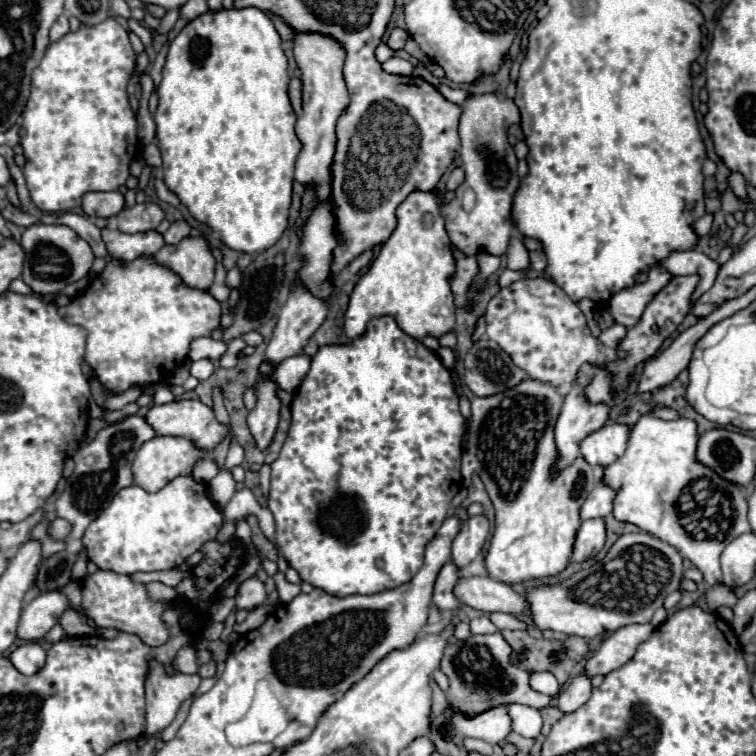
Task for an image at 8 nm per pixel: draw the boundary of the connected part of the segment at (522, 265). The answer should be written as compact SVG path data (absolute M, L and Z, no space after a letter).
M515 236L511 240L511 246L507 250L507 268L521 270L521 272L529 270L529 254L527 254L527 248L523 246L521 236Z

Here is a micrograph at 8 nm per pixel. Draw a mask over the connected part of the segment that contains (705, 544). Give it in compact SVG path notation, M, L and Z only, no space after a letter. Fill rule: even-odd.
M643 414L637 424L631 428L631 444L627 446L627 452L613 464L603 468L601 480L609 484L609 488L617 488L617 496L613 500L613 516L619 522L631 522L639 526L643 532L649 532L669 544L673 544L683 558L691 560L693 566L697 566L703 572L703 580L707 588L713 588L717 584L723 584L721 580L721 564L719 556L721 550L729 540L735 540L743 532L749 530L747 520L747 498L741 486L729 484L721 480L713 470L705 468L703 464L695 462L695 448L697 448L697 424L689 418L679 418L675 422L667 422L661 418L655 418L653 414ZM707 478L715 490L719 490L725 498L729 498L733 508L733 520L731 528L725 532L723 540L717 536L707 536L703 540L693 538L689 532L685 532L685 526L679 520L677 512L677 500L685 486L689 486L695 480Z

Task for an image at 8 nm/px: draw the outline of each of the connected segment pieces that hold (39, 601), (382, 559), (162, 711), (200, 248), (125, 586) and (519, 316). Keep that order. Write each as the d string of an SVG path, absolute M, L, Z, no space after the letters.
M47 592L47 594L37 596L21 612L17 636L21 640L29 640L29 642L45 638L45 634L55 624L59 624L59 620L51 620L51 618L61 618L61 614L69 608L71 608L69 600L61 592Z
M393 316L373 318L365 332L347 342L347 344L329 344L321 346L311 358L311 368L301 382L297 394L291 402L291 420L289 436L281 448L279 458L271 464L271 496L269 510L275 516L277 526L277 546L283 552L289 566L293 566L301 580L321 588L333 596L351 596L351 594L377 594L383 590L397 588L409 582L421 568L421 556L425 542L429 542L437 528L449 514L453 496L461 490L461 440L465 432L465 418L459 412L459 398L455 394L451 374L441 364L439 356L431 352L423 342L405 334Z
M157 658L149 660L149 674L145 680L145 694L147 694L147 732L157 736L165 726L169 726L181 704L189 700L201 684L197 674L187 676L181 672L169 674L165 664Z
M187 236L181 244L163 246L153 258L181 276L187 286L211 288L215 276L215 258L203 236Z
M97 570L97 582L85 582L81 608L97 626L111 626L127 634L139 636L149 646L161 646L169 642L169 624L163 620L163 612L169 604L163 600L151 600L147 584L133 582L129 576Z
M521 278L501 288L485 312L487 336L497 342L511 360L531 378L551 382L553 386L569 386L575 382L583 362L597 362L599 348L579 306L551 280Z

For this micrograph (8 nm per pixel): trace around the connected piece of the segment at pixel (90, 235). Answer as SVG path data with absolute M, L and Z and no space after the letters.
M75 214L75 232L93 248L95 256L105 256L105 258L109 258L109 254L107 254L107 250L105 250L105 244L103 244L103 240L101 240L99 228L97 228L87 216Z

